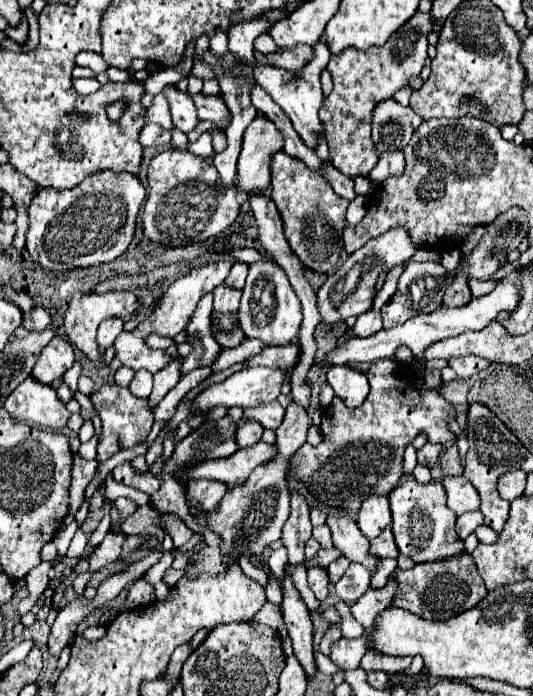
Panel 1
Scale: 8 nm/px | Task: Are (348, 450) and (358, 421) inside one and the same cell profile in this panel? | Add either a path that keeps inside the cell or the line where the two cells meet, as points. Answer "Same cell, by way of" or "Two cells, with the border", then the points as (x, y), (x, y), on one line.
Same cell, by way of (355, 436)

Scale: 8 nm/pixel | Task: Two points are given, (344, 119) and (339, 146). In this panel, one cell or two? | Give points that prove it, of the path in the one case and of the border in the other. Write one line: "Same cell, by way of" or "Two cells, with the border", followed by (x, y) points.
Same cell, by way of (344, 130)

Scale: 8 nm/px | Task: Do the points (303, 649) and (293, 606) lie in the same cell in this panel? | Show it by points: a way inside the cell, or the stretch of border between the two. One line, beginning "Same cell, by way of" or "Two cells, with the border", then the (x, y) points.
Same cell, by way of (306, 641)

